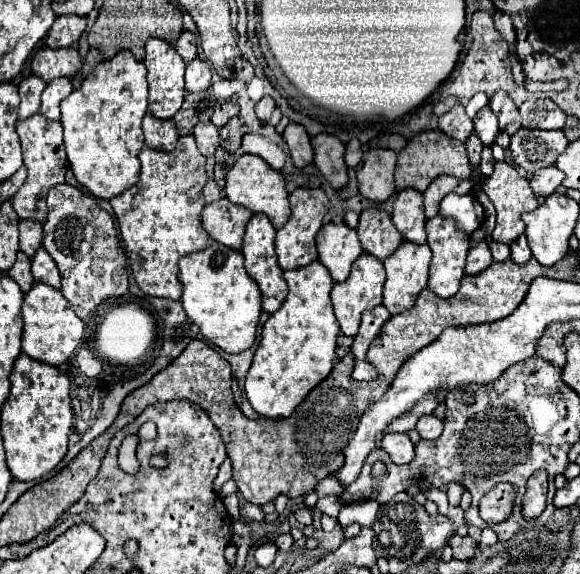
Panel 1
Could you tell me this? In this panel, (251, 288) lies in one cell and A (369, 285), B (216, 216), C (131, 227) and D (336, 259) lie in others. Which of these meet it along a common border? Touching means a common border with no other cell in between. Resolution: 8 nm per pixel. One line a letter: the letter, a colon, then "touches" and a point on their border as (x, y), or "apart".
A: apart
B: touches (225, 245)
C: touches (178, 269)
D: apart

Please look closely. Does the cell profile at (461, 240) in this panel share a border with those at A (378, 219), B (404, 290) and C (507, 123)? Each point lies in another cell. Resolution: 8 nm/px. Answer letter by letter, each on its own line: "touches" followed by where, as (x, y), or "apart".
A: apart
B: touches (429, 264)
C: apart

